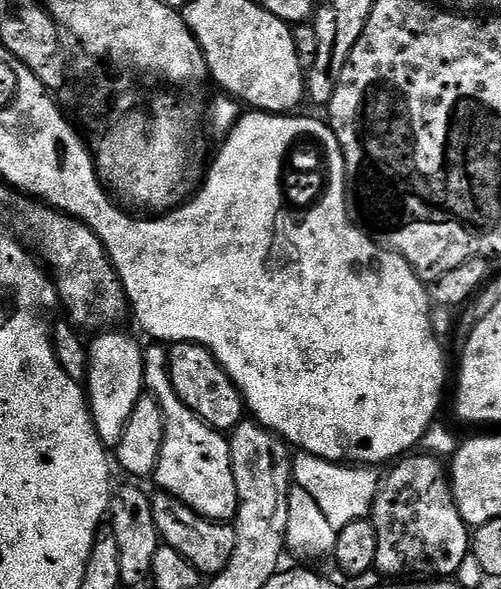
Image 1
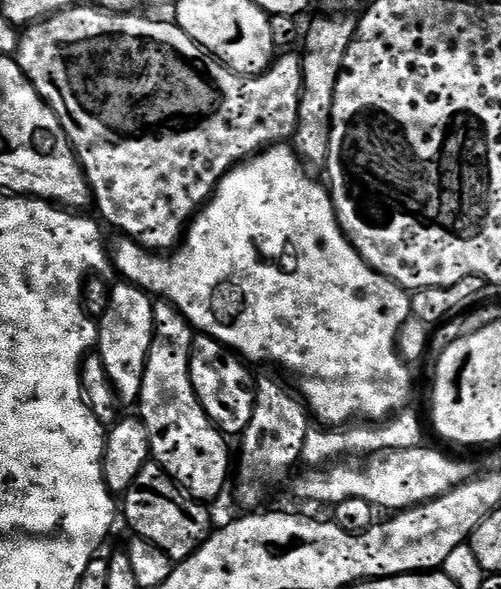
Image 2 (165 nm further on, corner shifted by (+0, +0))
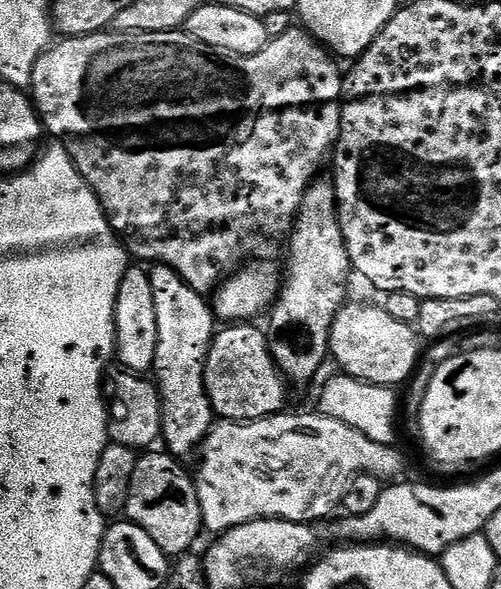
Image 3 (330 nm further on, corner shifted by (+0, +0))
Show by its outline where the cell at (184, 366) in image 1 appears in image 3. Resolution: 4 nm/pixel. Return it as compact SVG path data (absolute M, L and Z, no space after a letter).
M236 322L221 327L213 335L204 367L204 385L213 413L220 420L246 424L250 420L261 420L285 411L289 385L276 368L268 349L267 335L261 329L259 332L256 326L252 322Z

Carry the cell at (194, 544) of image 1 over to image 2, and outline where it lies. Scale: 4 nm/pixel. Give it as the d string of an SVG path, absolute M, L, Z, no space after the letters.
M154 462L138 470L138 478L122 496L122 516L141 540L150 542L162 550L173 562L190 558L208 541L213 531L212 516L201 501L192 499L183 488L177 486Z

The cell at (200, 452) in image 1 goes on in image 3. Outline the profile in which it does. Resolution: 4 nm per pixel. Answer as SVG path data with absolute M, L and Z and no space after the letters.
M157 264L148 273L154 286L154 310L158 314L158 354L154 354L154 383L162 402L162 444L177 458L197 451L214 423L212 403L204 385L204 367L218 328L214 308L173 268Z

